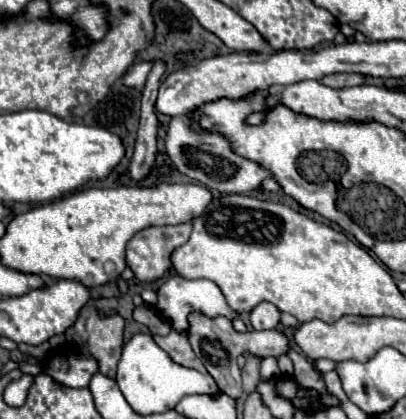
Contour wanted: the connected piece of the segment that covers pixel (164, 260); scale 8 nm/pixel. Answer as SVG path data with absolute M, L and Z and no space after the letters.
M182 223L182 225L148 227L148 229L136 233L126 247L126 263L132 267L136 279L142 279L144 283L148 283L150 279L154 279L154 281L160 279L170 269L170 253L188 241L190 231L192 231L192 223Z

